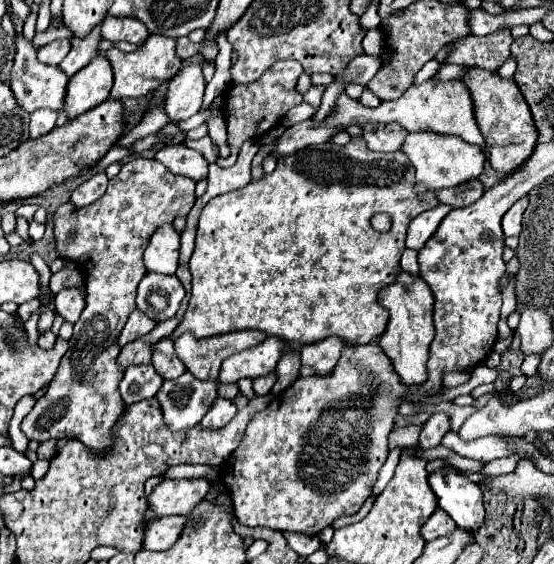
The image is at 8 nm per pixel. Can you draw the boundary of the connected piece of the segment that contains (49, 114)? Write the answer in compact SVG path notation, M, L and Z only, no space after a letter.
M36 110L30 116L30 138L40 138L44 134L48 134L54 126L56 126L56 118L58 114L54 110Z

